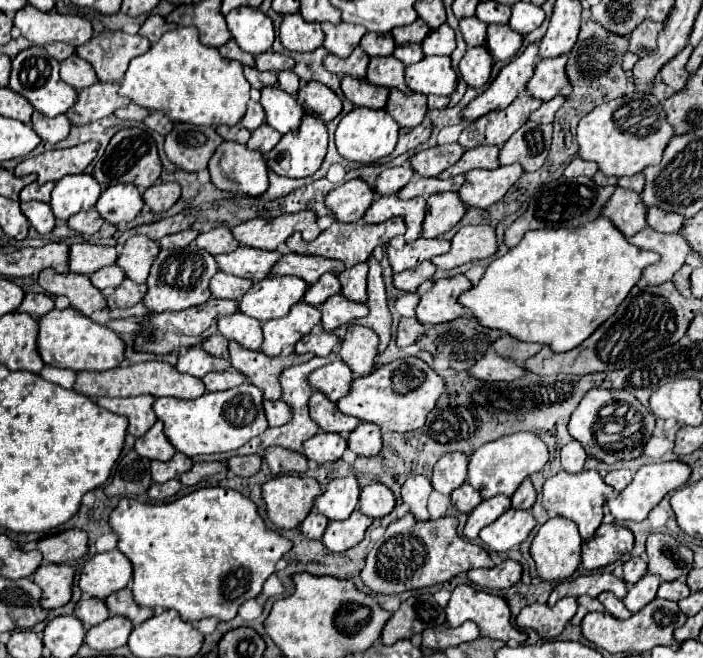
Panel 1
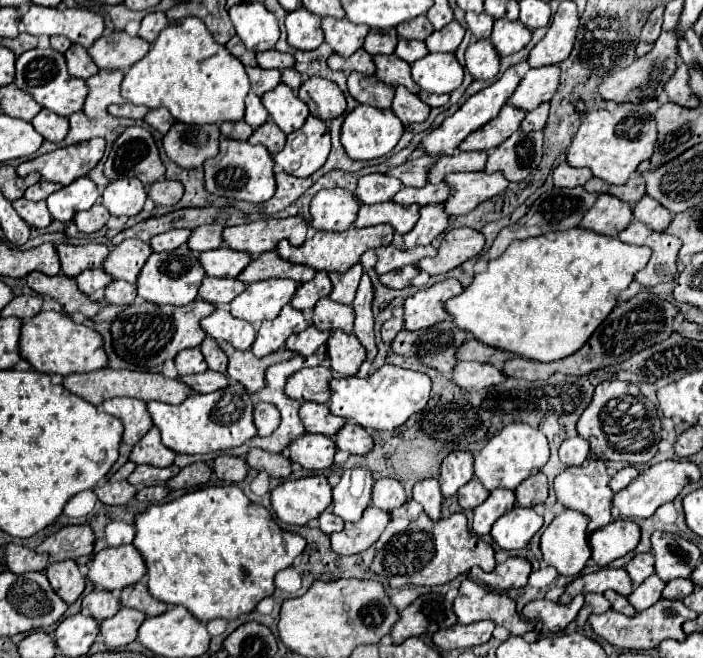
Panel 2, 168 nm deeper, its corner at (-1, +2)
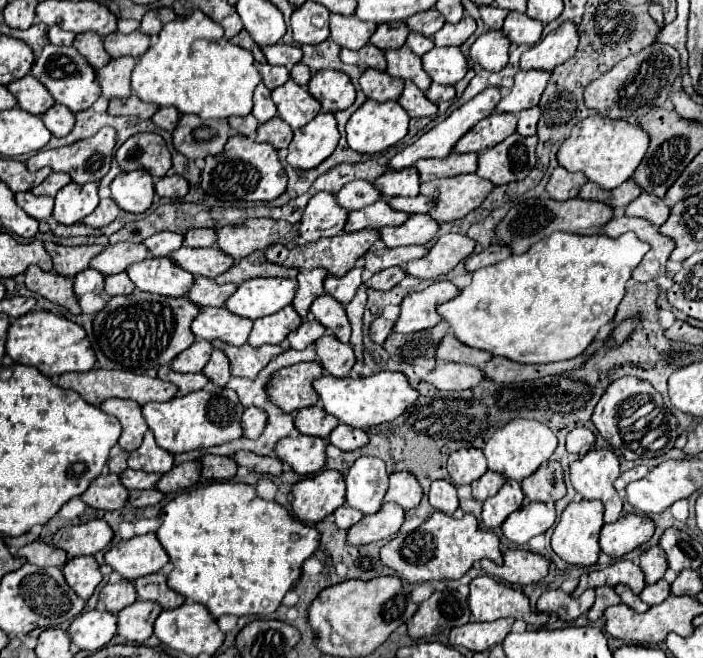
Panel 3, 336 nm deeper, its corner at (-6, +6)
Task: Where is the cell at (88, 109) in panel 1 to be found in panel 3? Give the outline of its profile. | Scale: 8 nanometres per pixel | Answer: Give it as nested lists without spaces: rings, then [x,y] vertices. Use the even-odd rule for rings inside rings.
[[[123,56],[111,60],[107,66],[103,66],[97,72],[101,96],[107,100],[113,98],[129,98],[131,96],[131,72],[135,66],[135,58]]]

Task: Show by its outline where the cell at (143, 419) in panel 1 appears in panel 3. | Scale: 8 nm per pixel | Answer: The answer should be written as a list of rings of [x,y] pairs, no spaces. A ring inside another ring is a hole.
[[[111,398],[111,400],[105,400],[101,404],[101,410],[115,416],[121,422],[123,432],[121,432],[121,438],[119,438],[119,446],[123,450],[129,450],[129,452],[137,450],[141,446],[143,434],[149,428],[143,414],[141,414],[141,406],[135,400]]]

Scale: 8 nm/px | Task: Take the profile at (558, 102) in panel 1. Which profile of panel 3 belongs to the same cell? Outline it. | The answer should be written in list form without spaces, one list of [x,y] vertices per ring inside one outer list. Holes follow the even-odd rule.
[[[527,108],[523,112],[519,112],[519,124],[517,124],[517,132],[523,136],[533,136],[535,128],[537,128],[537,120],[541,116],[541,110],[535,108]]]

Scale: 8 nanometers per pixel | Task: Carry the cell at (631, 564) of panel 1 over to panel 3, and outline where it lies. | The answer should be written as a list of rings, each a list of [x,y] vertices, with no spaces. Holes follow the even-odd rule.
[[[661,546],[649,548],[641,554],[641,570],[645,574],[645,582],[647,584],[655,584],[657,580],[663,578],[665,570],[667,570],[667,558]]]

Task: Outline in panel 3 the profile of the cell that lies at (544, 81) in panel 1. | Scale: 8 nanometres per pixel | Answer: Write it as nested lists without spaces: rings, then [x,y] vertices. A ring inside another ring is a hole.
[[[519,70],[511,92],[505,94],[497,104],[497,112],[517,114],[525,108],[537,106],[543,90],[547,88],[549,78],[551,78],[551,72],[547,70]]]

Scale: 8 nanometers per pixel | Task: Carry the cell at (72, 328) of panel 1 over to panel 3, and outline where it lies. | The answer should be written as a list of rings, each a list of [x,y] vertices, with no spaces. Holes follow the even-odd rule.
[[[29,312],[13,320],[7,332],[5,346],[7,354],[15,362],[35,366],[45,376],[59,376],[65,372],[87,372],[95,366],[95,352],[91,350],[87,332],[79,324],[63,316],[55,316],[51,312]]]

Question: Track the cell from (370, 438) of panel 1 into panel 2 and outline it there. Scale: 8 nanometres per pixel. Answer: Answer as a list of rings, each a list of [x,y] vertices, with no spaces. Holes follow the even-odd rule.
[[[346,422],[336,434],[338,450],[346,450],[350,454],[368,454],[372,446],[372,436],[366,430],[362,430],[362,426],[354,426],[354,422]]]

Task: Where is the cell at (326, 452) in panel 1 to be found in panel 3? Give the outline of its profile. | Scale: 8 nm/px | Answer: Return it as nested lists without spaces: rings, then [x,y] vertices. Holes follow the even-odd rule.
[[[287,436],[279,440],[275,452],[281,462],[287,462],[297,474],[317,474],[325,466],[327,440],[315,436]]]

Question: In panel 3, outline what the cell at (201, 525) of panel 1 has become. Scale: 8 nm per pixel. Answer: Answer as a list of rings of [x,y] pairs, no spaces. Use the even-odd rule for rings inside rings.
[[[213,482],[203,488],[181,492],[177,498],[163,506],[159,518],[161,526],[155,534],[173,564],[171,574],[167,574],[167,586],[187,600],[203,604],[213,618],[223,614],[267,616],[275,612],[285,592],[299,578],[301,564],[319,546],[319,534],[315,528],[309,528],[291,518],[289,512],[277,502],[257,498],[255,488],[243,482]],[[291,532],[299,534],[297,542],[289,538]]]

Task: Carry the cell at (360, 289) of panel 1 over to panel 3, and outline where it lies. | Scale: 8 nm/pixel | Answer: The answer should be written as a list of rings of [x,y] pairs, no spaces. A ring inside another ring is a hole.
[[[363,266],[349,270],[349,272],[347,272],[345,276],[341,276],[341,278],[337,278],[337,276],[327,276],[327,278],[325,278],[325,292],[327,292],[329,296],[333,296],[337,302],[347,304],[347,302],[351,302],[355,290],[363,284],[361,274],[363,274]]]

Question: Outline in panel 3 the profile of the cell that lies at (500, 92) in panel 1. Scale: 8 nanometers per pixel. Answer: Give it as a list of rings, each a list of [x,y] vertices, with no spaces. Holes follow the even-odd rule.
[[[489,86],[489,88],[485,88],[485,90],[479,92],[475,98],[471,98],[469,102],[465,102],[463,106],[459,106],[457,110],[453,110],[453,112],[451,112],[443,122],[439,122],[435,128],[431,128],[429,132],[425,132],[417,142],[413,142],[411,146],[407,146],[403,152],[395,154],[395,156],[391,158],[389,168],[401,170],[401,168],[413,166],[413,164],[415,164],[417,160],[421,160],[421,158],[445,158],[447,154],[453,152],[455,144],[457,144],[479,120],[483,120],[485,116],[491,116],[491,114],[493,114],[493,110],[495,110],[495,106],[499,104],[499,100],[501,100],[501,90],[499,90],[499,86]]]

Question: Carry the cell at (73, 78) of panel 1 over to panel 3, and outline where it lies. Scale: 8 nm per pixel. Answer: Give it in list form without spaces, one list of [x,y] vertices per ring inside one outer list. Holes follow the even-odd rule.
[[[85,32],[85,34],[77,34],[73,46],[87,58],[89,66],[99,70],[103,68],[111,58],[109,54],[105,52],[103,48],[103,42],[101,42],[101,36],[97,36],[95,32]]]

